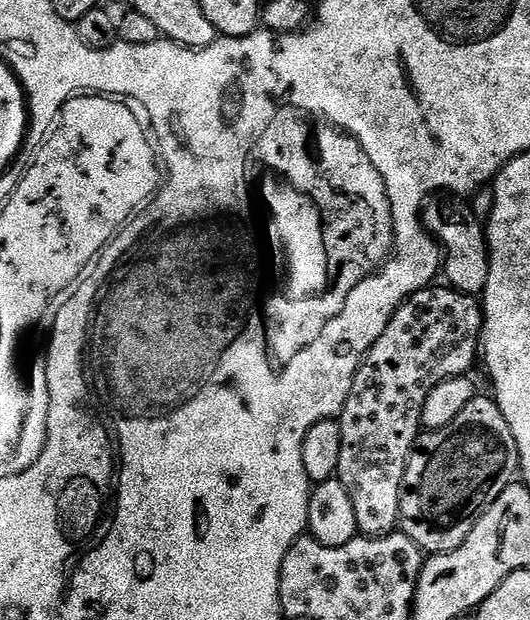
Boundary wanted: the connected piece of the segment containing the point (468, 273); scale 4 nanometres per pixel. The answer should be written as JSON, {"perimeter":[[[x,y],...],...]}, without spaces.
{"perimeter":[[[462,199],[431,200],[424,209],[426,232],[433,235],[444,254],[444,281],[449,288],[478,297],[486,289],[490,270],[490,249],[486,245],[486,231],[471,206]]]}

